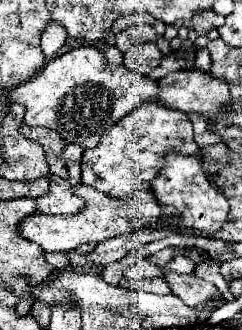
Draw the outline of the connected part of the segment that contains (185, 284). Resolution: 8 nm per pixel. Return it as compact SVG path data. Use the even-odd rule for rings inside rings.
M170 271L156 276L161 277L168 284L170 294L176 294L178 298L182 298L182 302L186 302L190 308L194 308L200 302L206 302L206 300L214 302L214 298L220 298L216 296L218 288L214 284L200 280L194 274L176 274Z

